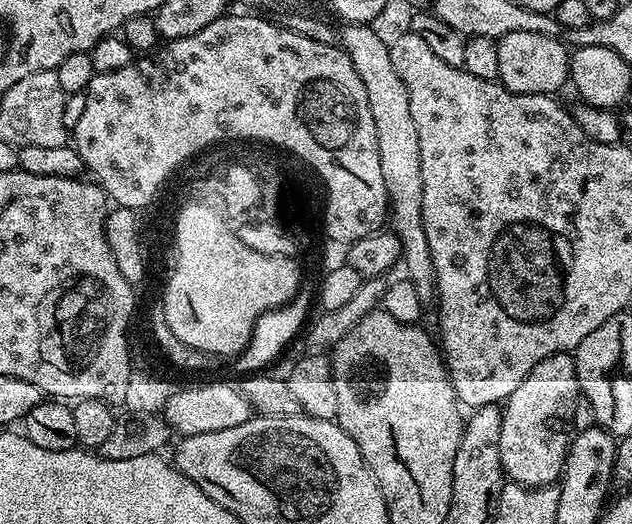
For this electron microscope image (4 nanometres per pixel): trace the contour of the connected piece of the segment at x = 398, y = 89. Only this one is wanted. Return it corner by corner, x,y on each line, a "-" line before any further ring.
352,23
344,26
341,31
341,47
347,52
353,69
357,69
357,77
361,77
361,85
365,85
365,97
369,97
369,113
373,113
373,125
377,129
377,153
381,157
381,177
383,188
387,194
389,208
389,227
402,241
403,257
401,267
404,267
406,278
417,289
424,301
435,299
435,270
433,257
429,253
429,240
425,237
425,225
421,217
421,145
417,137
417,125
413,125
413,113
409,113
409,93
405,89
405,81
393,69
393,61
389,57
389,46
379,40
379,35
371,25

